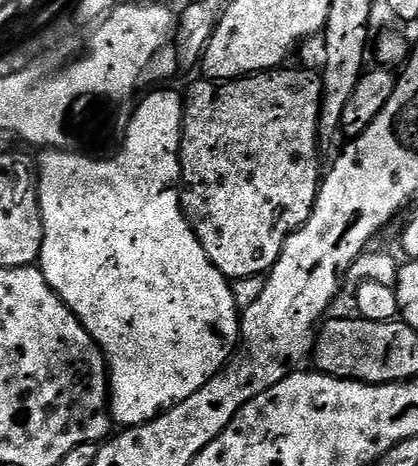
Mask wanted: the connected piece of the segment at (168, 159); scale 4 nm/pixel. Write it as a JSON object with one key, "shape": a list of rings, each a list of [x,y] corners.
{"shape":[[[162,86],[159,92],[150,92],[146,97],[143,95],[137,101],[134,115],[130,118],[130,124],[124,129],[126,136],[122,140],[122,149],[115,154],[111,160],[93,160],[93,155],[83,154],[77,150],[46,150],[41,153],[42,161],[39,159],[36,164],[36,175],[38,177],[38,201],[40,202],[40,210],[42,211],[42,225],[44,226],[44,238],[42,239],[42,249],[38,255],[38,264],[42,269],[44,278],[48,282],[48,286],[52,286],[61,300],[72,310],[72,314],[76,314],[78,321],[84,326],[84,330],[88,330],[88,334],[98,343],[99,350],[106,355],[106,367],[108,369],[108,383],[110,385],[110,415],[113,423],[126,428],[135,428],[137,424],[147,424],[150,420],[158,417],[158,413],[166,411],[168,408],[175,408],[180,402],[184,402],[184,398],[188,398],[192,394],[196,394],[196,390],[200,390],[200,386],[206,383],[219,372],[220,369],[226,367],[226,361],[234,355],[236,345],[240,339],[240,309],[234,301],[234,289],[231,281],[226,279],[226,275],[220,270],[216,270],[216,266],[204,254],[204,246],[200,246],[200,242],[196,238],[196,234],[191,230],[190,223],[186,220],[186,215],[182,212],[182,202],[180,199],[180,177],[182,175],[182,165],[180,163],[180,153],[182,151],[182,113],[184,111],[184,96],[180,91],[173,92],[172,89],[166,88],[170,86]]]}

